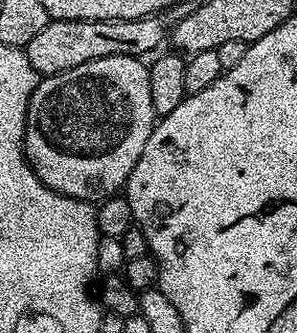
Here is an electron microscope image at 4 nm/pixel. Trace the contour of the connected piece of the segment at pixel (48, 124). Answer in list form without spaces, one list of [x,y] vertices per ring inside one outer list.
[[[117,55],[116,57],[100,57],[96,61],[88,61],[84,65],[76,65],[76,69],[68,69],[68,73],[56,73],[55,75],[47,75],[45,77],[39,78],[38,87],[32,93],[30,104],[26,110],[26,141],[24,146],[26,148],[26,160],[30,162],[30,167],[36,173],[36,177],[40,177],[40,181],[45,187],[52,189],[61,195],[67,195],[73,199],[85,199],[87,201],[101,201],[104,199],[109,199],[110,196],[119,194],[119,192],[125,188],[128,177],[132,173],[132,169],[136,169],[136,161],[140,161],[140,153],[144,153],[144,145],[148,145],[148,137],[152,133],[152,129],[154,128],[156,122],[156,116],[154,114],[154,110],[152,109],[152,88],[148,86],[149,72],[149,66],[147,66],[147,64],[143,62],[141,58],[132,55]]]

